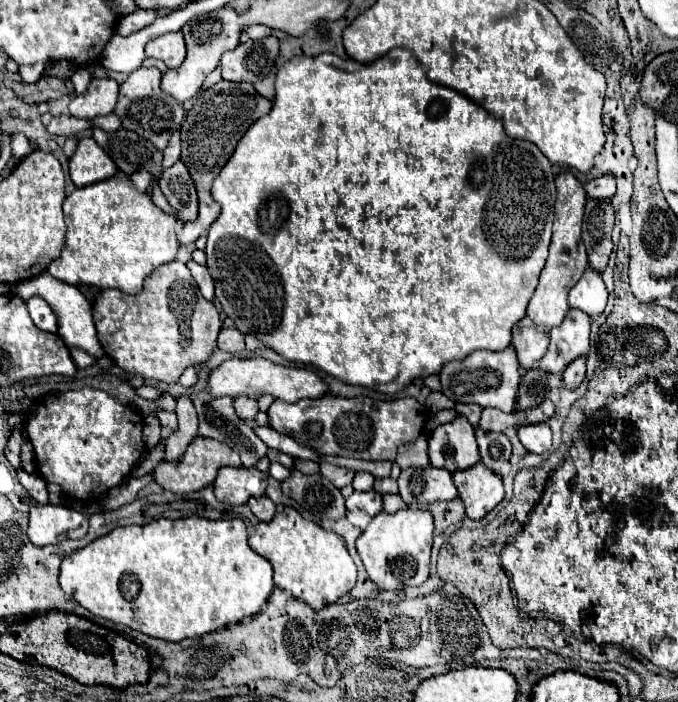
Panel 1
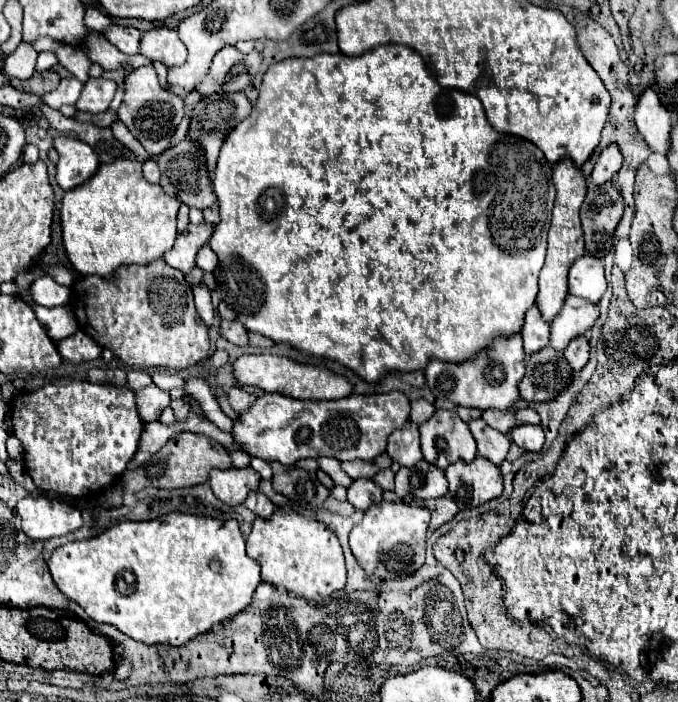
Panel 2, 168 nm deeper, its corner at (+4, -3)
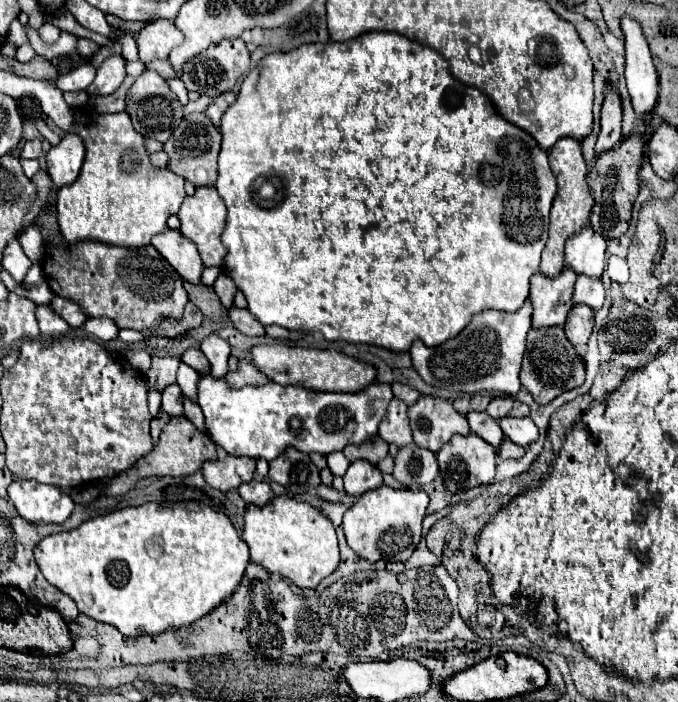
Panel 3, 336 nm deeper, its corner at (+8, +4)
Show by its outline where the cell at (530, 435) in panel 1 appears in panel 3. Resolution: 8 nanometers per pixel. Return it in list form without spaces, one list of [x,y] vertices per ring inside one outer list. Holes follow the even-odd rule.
[[[502,416],[500,428],[508,440],[512,440],[518,446],[528,446],[538,440],[538,428],[530,418],[512,418],[512,416]]]

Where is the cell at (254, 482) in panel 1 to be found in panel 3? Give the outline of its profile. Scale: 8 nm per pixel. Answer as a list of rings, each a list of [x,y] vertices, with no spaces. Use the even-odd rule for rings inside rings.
[[[226,456],[222,460],[208,460],[202,466],[204,480],[222,492],[234,490],[244,482],[250,482],[254,478],[256,460],[254,458],[236,458]]]

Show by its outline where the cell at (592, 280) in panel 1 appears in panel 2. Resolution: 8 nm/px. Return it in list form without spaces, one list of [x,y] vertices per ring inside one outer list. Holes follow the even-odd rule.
[[[584,255],[570,267],[568,275],[568,293],[590,303],[598,303],[606,291],[604,265],[592,255]]]

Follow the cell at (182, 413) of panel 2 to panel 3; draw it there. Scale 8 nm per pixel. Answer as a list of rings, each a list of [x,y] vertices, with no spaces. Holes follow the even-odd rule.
[[[168,384],[162,390],[162,410],[168,416],[182,416],[182,390],[178,384]]]

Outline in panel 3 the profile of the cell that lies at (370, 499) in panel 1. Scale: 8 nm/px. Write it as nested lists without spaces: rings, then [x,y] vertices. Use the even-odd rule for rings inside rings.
[[[366,460],[352,462],[344,474],[344,490],[352,496],[360,496],[378,486],[382,486],[382,472],[376,464],[368,464]]]

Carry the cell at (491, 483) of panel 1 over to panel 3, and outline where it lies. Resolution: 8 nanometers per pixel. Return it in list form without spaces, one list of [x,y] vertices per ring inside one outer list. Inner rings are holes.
[[[472,432],[468,436],[460,436],[460,434],[452,436],[440,448],[436,458],[438,458],[438,466],[440,466],[440,476],[450,492],[470,490],[470,488],[476,488],[480,484],[490,484],[494,480],[494,474],[496,474],[496,450]]]

